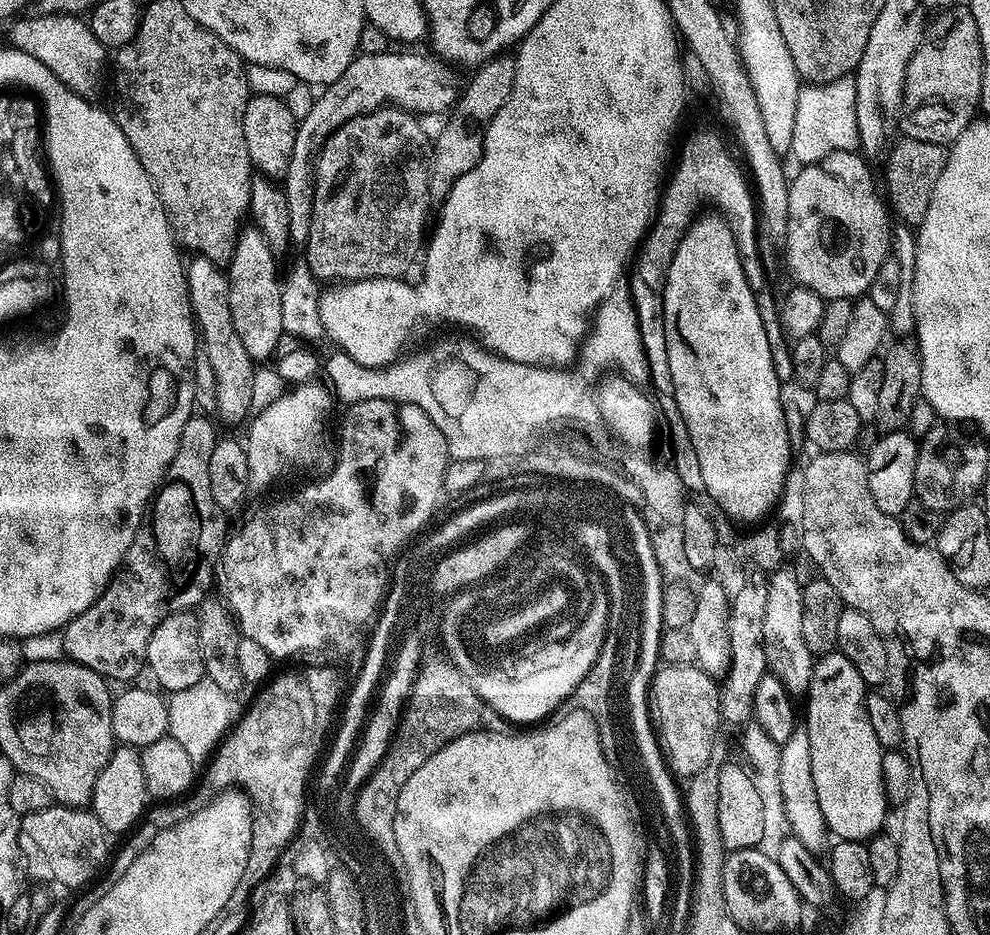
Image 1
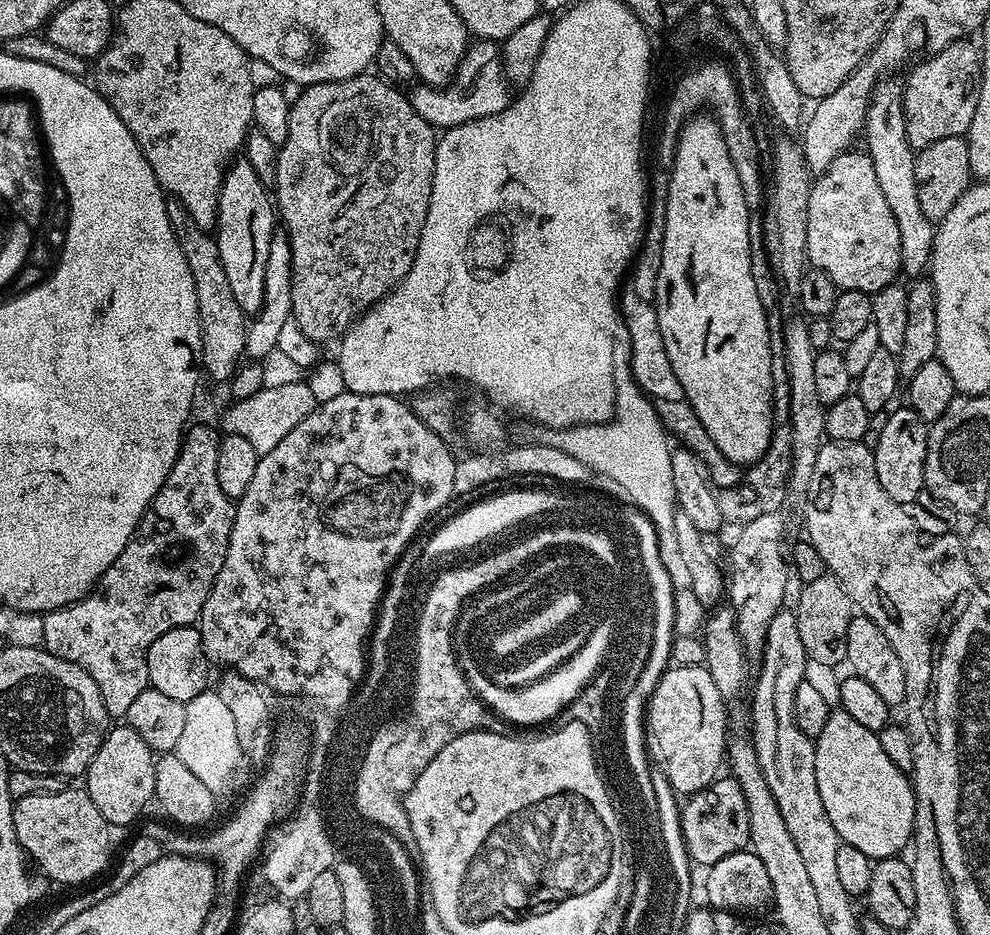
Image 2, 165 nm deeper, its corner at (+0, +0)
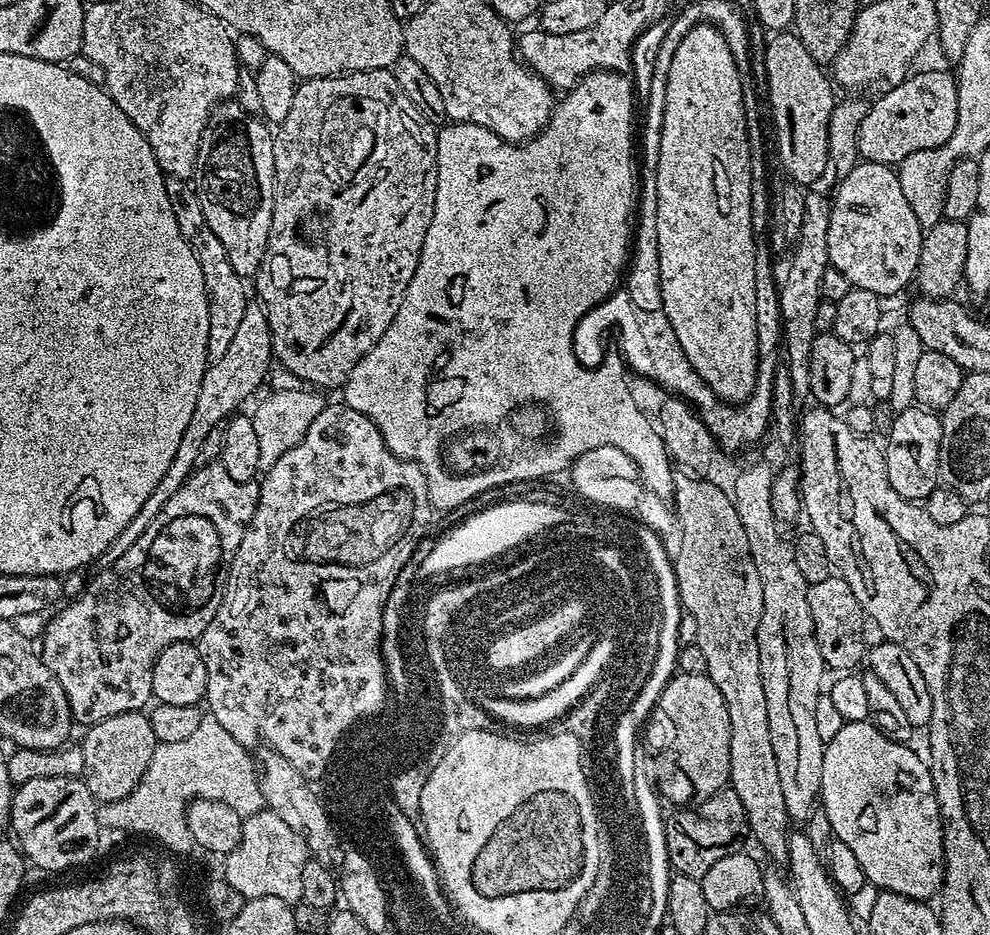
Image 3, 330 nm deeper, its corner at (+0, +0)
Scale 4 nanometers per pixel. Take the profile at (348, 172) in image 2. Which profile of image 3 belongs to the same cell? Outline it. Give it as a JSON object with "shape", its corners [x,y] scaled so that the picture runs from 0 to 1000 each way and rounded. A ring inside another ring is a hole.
{"shape":[[[391,73],[308,84],[300,93],[297,109],[293,112],[289,126],[278,138],[275,147],[279,187],[277,220],[269,272],[259,290],[257,303],[259,312],[263,316],[260,317],[262,324],[267,326],[267,335],[271,341],[278,388],[293,400],[301,400],[320,416],[342,416],[349,410],[354,396],[358,396],[364,384],[380,369],[382,361],[390,357],[390,349],[394,349],[394,344],[398,344],[398,336],[402,336],[406,314],[410,314],[410,306],[414,306],[414,297],[418,297],[418,289],[424,279],[426,259],[430,259],[430,246],[434,246],[434,233],[438,233],[438,212],[442,199],[440,142],[441,138],[433,133],[430,126],[426,126],[418,109],[414,109],[414,105],[406,101],[402,88],[398,88],[398,79]]]}

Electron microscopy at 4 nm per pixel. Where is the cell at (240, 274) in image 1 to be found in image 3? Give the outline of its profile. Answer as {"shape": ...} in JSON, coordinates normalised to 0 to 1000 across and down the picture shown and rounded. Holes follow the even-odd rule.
{"shape":[[[237,106],[228,107],[210,121],[210,134],[204,139],[192,189],[200,216],[204,220],[204,229],[208,229],[208,242],[212,242],[220,259],[224,259],[224,264],[228,266],[228,276],[232,276],[232,284],[236,284],[239,293],[247,297],[258,296],[269,272],[269,259],[273,250],[279,202],[275,147],[272,134],[263,124],[254,124],[248,118],[244,118],[244,113],[240,113]]]}

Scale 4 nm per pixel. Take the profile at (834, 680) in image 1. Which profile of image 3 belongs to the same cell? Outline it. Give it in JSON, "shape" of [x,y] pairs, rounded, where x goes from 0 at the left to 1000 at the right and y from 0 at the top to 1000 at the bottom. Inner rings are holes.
{"shape":[[[877,770],[853,773],[851,781],[846,781],[846,785],[842,785],[832,798],[827,859],[838,875],[841,895],[855,901],[855,905],[863,909],[873,932],[873,940],[880,949],[882,945],[882,951],[936,964],[948,955],[954,944],[956,891],[938,814],[917,799],[921,798],[899,790]]]}

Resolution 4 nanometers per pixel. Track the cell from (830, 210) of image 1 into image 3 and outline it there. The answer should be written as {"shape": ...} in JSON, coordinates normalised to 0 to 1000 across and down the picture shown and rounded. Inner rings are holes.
{"shape":[[[878,171],[866,173],[859,186],[847,189],[848,198],[844,206],[839,206],[840,224],[838,225],[838,246],[834,250],[836,280],[839,286],[851,289],[861,307],[871,310],[883,310],[891,319],[897,319],[904,312],[912,310],[922,303],[927,272],[931,272],[931,255],[934,245],[930,244],[919,216],[911,209],[911,199],[905,189],[905,180],[895,175],[884,175]]]}

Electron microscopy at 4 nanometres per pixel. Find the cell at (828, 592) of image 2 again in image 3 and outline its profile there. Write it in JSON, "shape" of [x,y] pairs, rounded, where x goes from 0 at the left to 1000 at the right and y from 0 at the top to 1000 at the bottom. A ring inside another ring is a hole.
{"shape":[[[841,614],[834,618],[834,622],[816,626],[816,643],[826,695],[833,711],[839,718],[841,714],[841,720],[844,721],[860,720],[868,716],[868,710],[872,711],[875,706],[875,688],[873,689],[875,660],[873,649],[867,644],[867,640],[863,640],[863,631],[859,631],[852,616]]]}

